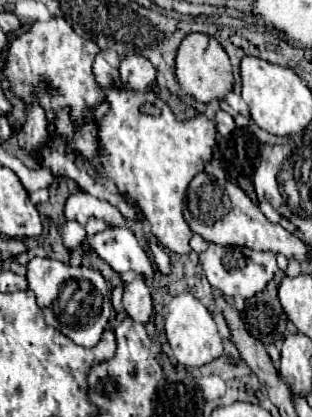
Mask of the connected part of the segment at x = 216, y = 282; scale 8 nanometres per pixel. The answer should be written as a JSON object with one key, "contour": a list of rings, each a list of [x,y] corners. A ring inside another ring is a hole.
{"contour":[[[210,244],[208,250],[200,254],[200,262],[204,266],[208,282],[214,288],[218,288],[226,296],[242,296],[242,298],[252,298],[256,292],[264,290],[266,284],[272,280],[274,272],[278,270],[276,254],[246,250],[242,246],[218,246],[218,244]]]}

